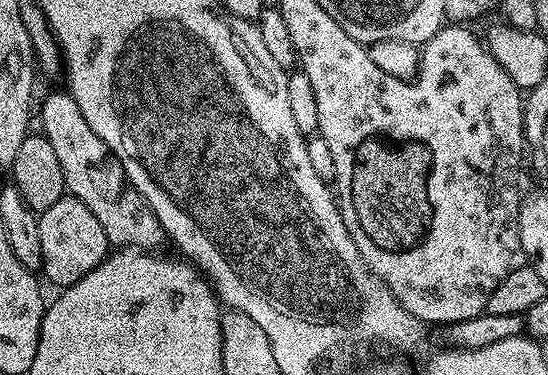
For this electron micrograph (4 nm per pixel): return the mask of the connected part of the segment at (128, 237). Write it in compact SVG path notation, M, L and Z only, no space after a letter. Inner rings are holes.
M65 90L50 94L42 102L41 133L52 144L52 149L60 163L60 172L64 172L64 182L67 193L89 206L90 211L100 220L100 228L104 228L104 236L114 248L133 248L154 252L159 249L161 242L167 241L160 220L152 212L152 208L132 188L126 188L123 194L110 198L114 194L114 186L110 178L117 176L115 167L102 166L100 162L109 159L110 153L102 138L88 126L79 105Z

